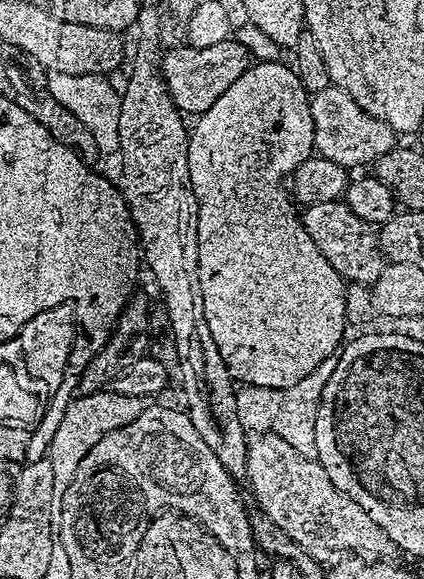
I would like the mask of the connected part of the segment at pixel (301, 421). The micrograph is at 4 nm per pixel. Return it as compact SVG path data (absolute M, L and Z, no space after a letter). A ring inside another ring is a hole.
M337 355L327 357L303 381L298 381L296 385L290 387L280 387L271 389L270 387L250 387L242 386L237 391L237 416L242 421L253 423L269 423L268 430L272 434L283 437L291 449L303 453L303 457L316 459L315 449L315 417L319 413L319 401L323 397L323 389L327 381L331 381L331 373L335 373Z

